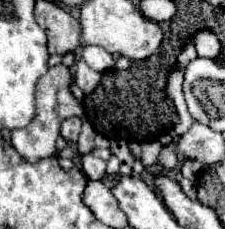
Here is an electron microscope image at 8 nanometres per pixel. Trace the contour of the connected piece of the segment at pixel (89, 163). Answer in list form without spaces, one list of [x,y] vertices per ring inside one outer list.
[[[86,154],[86,156],[82,158],[82,170],[84,170],[84,174],[86,174],[90,180],[94,180],[94,170],[106,170],[106,166],[104,166],[102,160],[94,158],[92,154]]]

